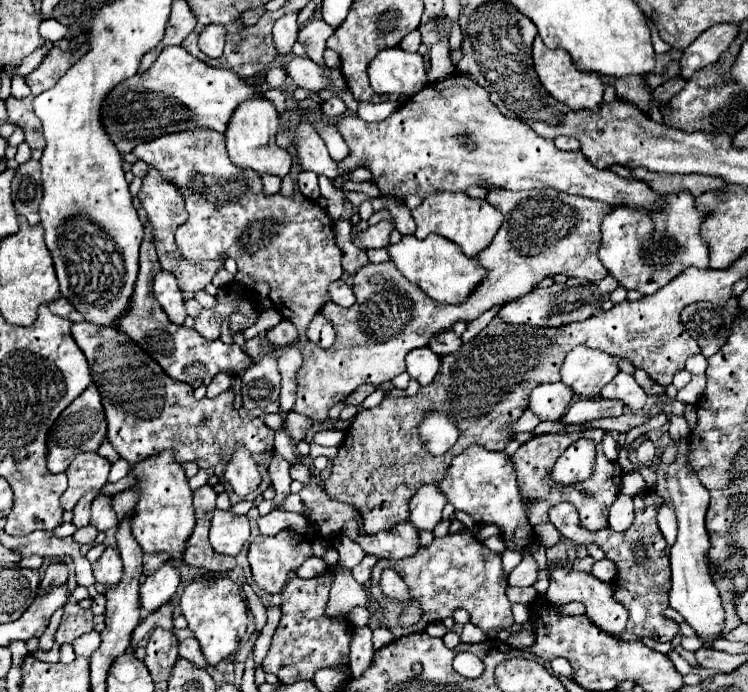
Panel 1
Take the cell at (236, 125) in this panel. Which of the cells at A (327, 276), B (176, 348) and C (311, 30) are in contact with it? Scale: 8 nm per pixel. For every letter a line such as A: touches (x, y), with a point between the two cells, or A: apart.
A: touches (234, 163)
B: apart
C: apart

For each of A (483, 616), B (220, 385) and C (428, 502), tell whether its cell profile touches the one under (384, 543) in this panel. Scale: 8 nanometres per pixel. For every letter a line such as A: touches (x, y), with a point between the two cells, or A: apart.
A: touches (406, 557)
B: apart
C: touches (413, 526)

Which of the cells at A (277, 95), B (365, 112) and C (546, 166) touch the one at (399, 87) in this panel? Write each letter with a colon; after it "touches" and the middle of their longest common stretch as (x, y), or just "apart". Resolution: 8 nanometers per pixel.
A: apart
B: touches (393, 97)
C: touches (415, 93)

